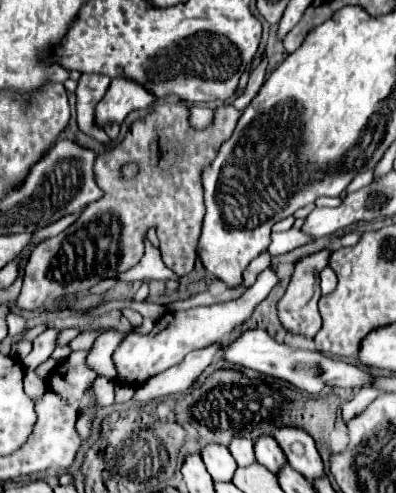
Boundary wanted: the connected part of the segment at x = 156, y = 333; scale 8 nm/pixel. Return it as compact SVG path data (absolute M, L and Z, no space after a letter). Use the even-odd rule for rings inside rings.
M268 266L258 276L258 280L236 300L212 304L212 306L188 308L188 310L180 310L180 312L168 312L160 320L156 320L152 332L148 332L148 334L128 334L112 354L118 378L126 386L136 388L142 382L146 382L148 378L152 378L154 374L160 374L160 372L168 370L170 366L182 362L182 358L186 358L186 354L190 354L194 350L202 350L206 346L212 346L212 344L224 340L234 326L242 324L252 314L256 304L262 302L276 284L278 284L278 274L272 266Z

